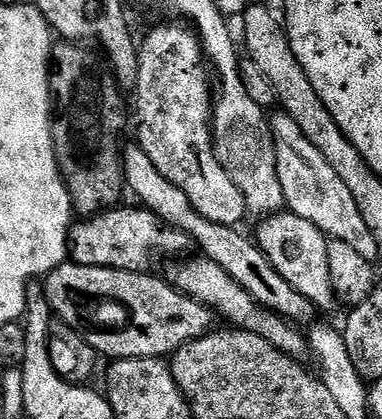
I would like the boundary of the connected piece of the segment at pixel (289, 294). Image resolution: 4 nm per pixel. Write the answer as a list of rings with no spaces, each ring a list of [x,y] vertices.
[[[129,143],[124,146],[123,178],[126,188],[130,192],[133,191],[134,195],[140,199],[136,200],[146,210],[154,212],[164,224],[185,232],[196,248],[199,247],[202,250],[200,251],[202,256],[221,266],[221,269],[225,269],[250,296],[254,297],[256,303],[299,325],[307,322],[310,324],[316,318],[316,316],[314,317],[316,304],[313,300],[297,293],[297,289],[293,289],[273,269],[272,263],[268,261],[254,240],[249,241],[238,228],[217,225],[197,213],[192,202],[189,201],[189,197],[186,197],[185,191],[177,188],[177,185],[173,185],[168,178],[165,178],[150,160],[149,155],[137,143]]]

